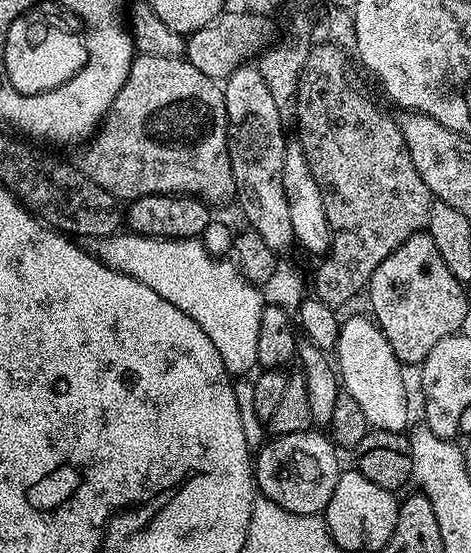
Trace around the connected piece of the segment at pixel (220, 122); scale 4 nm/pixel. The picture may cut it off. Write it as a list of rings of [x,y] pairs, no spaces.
[[[136,55],[131,62],[129,74],[125,78],[117,98],[111,104],[111,109],[108,110],[103,123],[99,125],[95,135],[90,137],[79,150],[79,160],[77,159],[79,171],[84,172],[93,182],[97,182],[97,186],[109,190],[109,194],[113,194],[121,202],[130,202],[143,195],[197,194],[206,205],[215,206],[215,204],[223,204],[227,199],[235,196],[233,166],[229,166],[229,150],[227,149],[227,115],[225,114],[223,89],[213,78],[205,78],[205,74],[201,74],[201,70],[197,70],[197,66],[193,66],[185,58]]]

